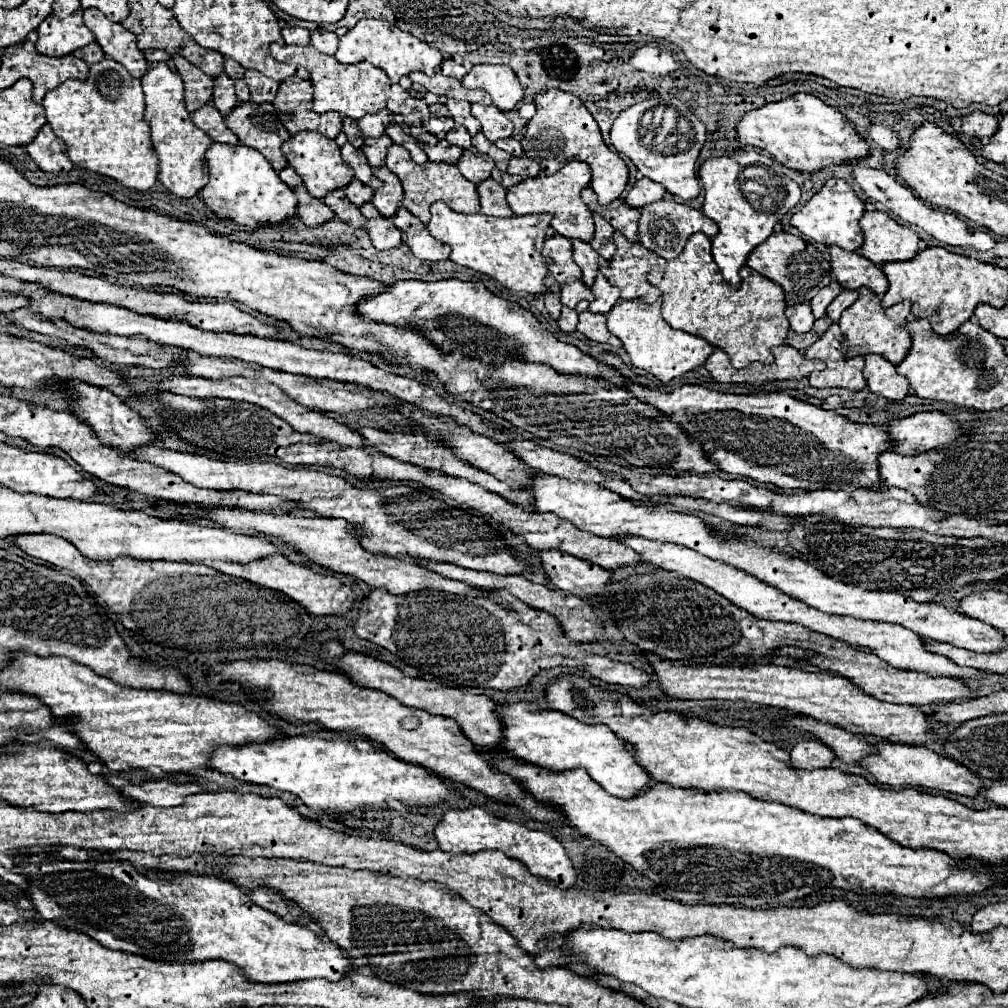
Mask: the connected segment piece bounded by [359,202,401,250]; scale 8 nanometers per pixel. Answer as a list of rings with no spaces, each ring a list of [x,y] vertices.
[[[365,202],[359,210],[365,218],[369,218],[365,222],[365,228],[367,228],[371,242],[377,250],[389,250],[389,248],[395,248],[401,244],[401,232],[399,232],[399,228],[395,228],[391,218],[379,216],[377,208],[371,202]]]

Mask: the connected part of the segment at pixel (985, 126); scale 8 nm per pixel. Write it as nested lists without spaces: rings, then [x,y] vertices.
[[[971,112],[969,116],[963,118],[953,118],[951,126],[955,128],[957,134],[967,134],[967,136],[975,136],[975,138],[983,138],[983,136],[993,136],[997,130],[997,118],[985,112]]]

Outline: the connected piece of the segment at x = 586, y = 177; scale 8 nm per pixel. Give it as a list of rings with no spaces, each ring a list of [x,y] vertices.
[[[579,160],[567,162],[561,170],[549,176],[535,176],[527,178],[507,190],[507,204],[511,206],[513,214],[525,216],[525,214],[537,214],[537,212],[549,212],[553,214],[553,228],[557,234],[567,238],[579,238],[585,242],[591,242],[593,236],[593,214],[581,200],[581,188],[589,186],[591,180],[591,168]]]

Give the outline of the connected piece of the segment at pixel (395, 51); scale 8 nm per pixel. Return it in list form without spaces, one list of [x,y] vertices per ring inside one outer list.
[[[359,20],[345,36],[339,38],[339,50],[335,58],[343,64],[355,64],[355,62],[367,60],[373,66],[385,70],[391,82],[399,82],[401,76],[415,70],[421,70],[427,76],[433,76],[435,68],[443,62],[443,56],[439,50],[431,48],[429,44],[417,40],[409,32],[403,32],[395,24],[389,24],[385,20]]]

